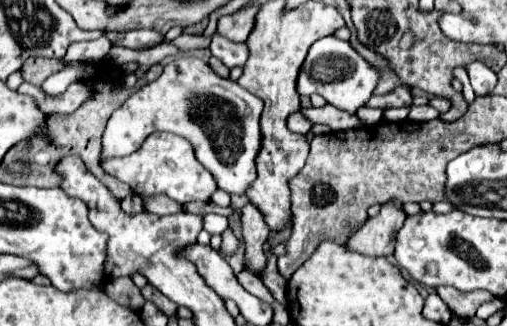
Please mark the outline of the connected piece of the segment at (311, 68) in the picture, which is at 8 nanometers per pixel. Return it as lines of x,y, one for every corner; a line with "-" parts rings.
329,35
311,45
311,49
305,57
305,63
301,65
301,75
297,79
297,91
299,91
299,95
317,93
317,95
325,97
325,101
331,103
333,107
355,115
359,111
359,107
367,105
377,81
379,81
377,69
373,69
369,63
365,63
363,57
359,53
355,53
347,41
341,41
341,39
335,39
333,35

